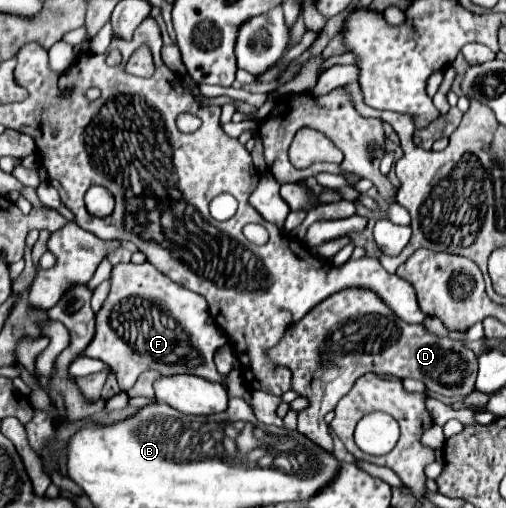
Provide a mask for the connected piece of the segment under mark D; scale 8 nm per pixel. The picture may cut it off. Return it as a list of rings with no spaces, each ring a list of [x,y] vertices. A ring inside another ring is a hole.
[[[344,289],[336,293],[334,297],[322,301],[322,305],[314,307],[302,321],[292,325],[286,331],[286,337],[278,347],[270,351],[270,357],[278,363],[288,367],[292,373],[292,391],[296,391],[300,397],[310,401],[310,407],[298,413],[298,431],[304,433],[310,441],[320,445],[326,451],[332,451],[332,437],[328,431],[328,425],[324,421],[324,415],[336,407],[340,397],[344,397],[354,381],[362,373],[382,373],[382,375],[394,375],[394,377],[410,377],[418,379],[426,385],[428,391],[440,393],[444,397],[466,397],[474,391],[474,381],[478,373],[478,357],[474,351],[464,347],[458,341],[436,337],[428,333],[422,325],[410,325],[402,321],[400,317],[394,317],[394,313],[388,309],[388,305],[368,289]]]

